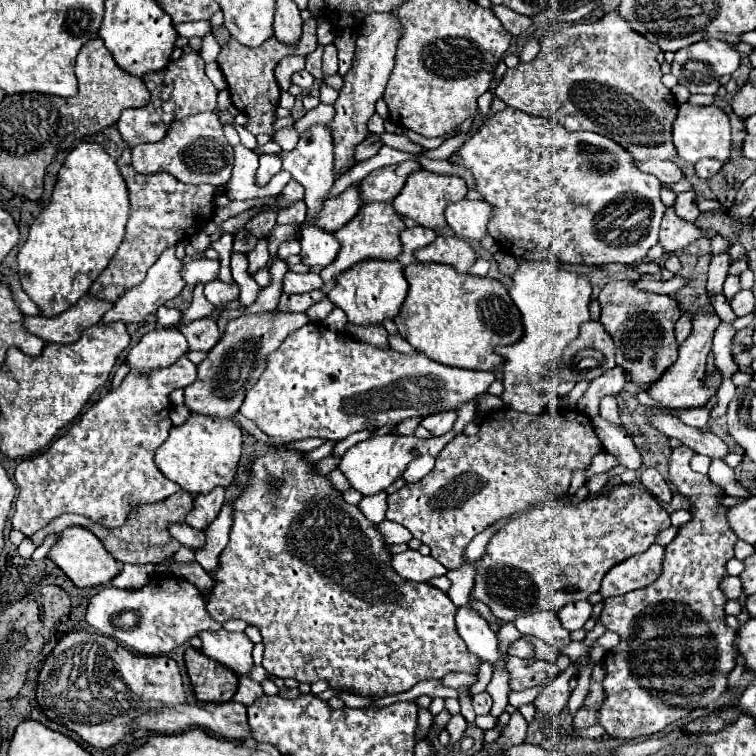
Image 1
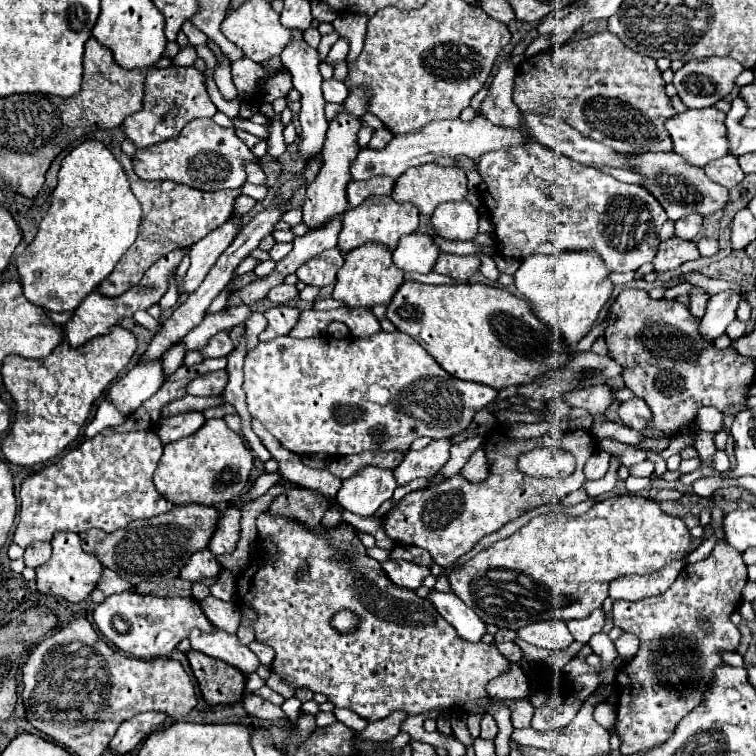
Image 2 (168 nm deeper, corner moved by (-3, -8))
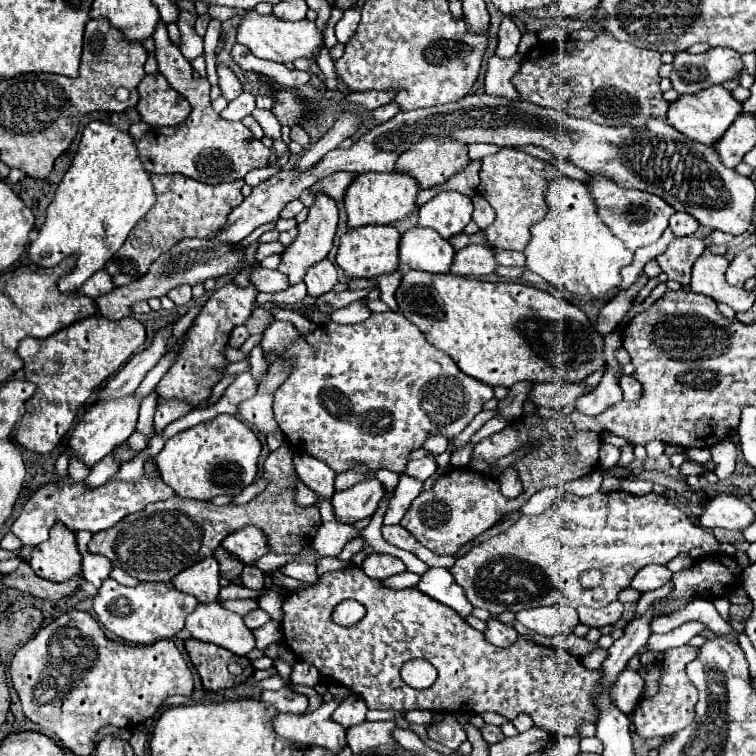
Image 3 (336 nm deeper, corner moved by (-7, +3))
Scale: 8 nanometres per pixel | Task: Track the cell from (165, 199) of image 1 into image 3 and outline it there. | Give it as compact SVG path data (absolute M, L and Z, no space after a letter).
M152 175L152 183L158 195L156 205L134 227L134 233L130 233L126 245L122 245L122 249L106 263L106 271L112 275L118 287L130 285L136 279L144 277L154 259L164 255L178 241L188 237L214 237L218 229L222 229L222 225L226 223L230 211L244 201L244 195L240 193L244 185L242 179L222 185L204 185L184 175Z

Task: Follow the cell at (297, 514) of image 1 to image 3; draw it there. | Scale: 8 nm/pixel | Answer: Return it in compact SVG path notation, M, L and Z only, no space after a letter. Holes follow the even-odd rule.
M360 567L352 571L332 571L324 573L320 581L308 591L290 593L284 601L284 621L282 631L288 647L296 653L298 659L312 663L322 675L332 677L352 693L360 695L368 709L394 709L394 711L410 711L410 709L428 709L440 713L484 713L494 711L502 717L514 721L518 713L526 713L534 719L534 725L546 729L554 737L576 737L582 723L596 723L596 703L594 695L600 691L608 691L612 703L624 713L630 715L634 707L642 699L644 681L634 669L624 669L610 689L602 685L602 669L586 669L582 661L568 653L566 649L536 645L524 641L522 637L510 649L498 649L482 637L480 631L472 629L454 609L446 605L438 605L418 589L384 589L380 581L366 577ZM346 599L356 599L366 607L366 615L350 627L340 627L332 621L332 611L338 603ZM408 659L426 659L436 671L438 679L428 689L412 689L400 677L400 667Z

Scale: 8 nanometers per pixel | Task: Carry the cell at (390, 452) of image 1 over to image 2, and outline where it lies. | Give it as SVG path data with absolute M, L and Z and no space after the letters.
M360 466L354 476L342 482L336 494L336 502L354 514L370 516L382 502L390 500L396 490L394 472L380 466Z

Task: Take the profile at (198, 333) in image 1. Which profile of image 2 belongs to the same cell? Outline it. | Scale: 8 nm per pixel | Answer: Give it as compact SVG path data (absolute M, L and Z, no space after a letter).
M218 332L208 340L208 344L204 348L200 348L200 354L204 358L222 358L222 356L228 356L232 352L232 348L234 348L234 344L228 338L228 332Z

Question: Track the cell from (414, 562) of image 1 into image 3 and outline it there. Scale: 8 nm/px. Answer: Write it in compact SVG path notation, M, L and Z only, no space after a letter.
M372 553L372 555L368 555L368 557L364 559L364 563L362 563L360 569L366 571L368 577L374 577L374 579L382 581L382 579L386 579L386 577L390 577L390 575L396 575L396 573L406 571L406 565L404 565L400 559L392 557L392 555Z

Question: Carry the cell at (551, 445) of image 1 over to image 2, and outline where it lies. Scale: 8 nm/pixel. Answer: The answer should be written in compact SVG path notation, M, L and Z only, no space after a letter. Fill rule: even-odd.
M494 430L486 438L484 446L488 454L488 478L484 482L468 482L462 474L454 474L440 484L430 484L422 490L406 494L384 518L384 530L396 544L420 546L428 550L442 568L448 568L458 562L460 556L470 552L478 540L496 532L506 522L526 514L544 504L554 504L578 490L584 484L582 468L592 452L592 436L588 430L572 430L560 436L560 440L550 438L550 434L542 438L512 438L502 430ZM544 446L560 446L568 450L576 458L576 470L568 478L538 478L528 476L518 470L518 456L530 452L534 448Z

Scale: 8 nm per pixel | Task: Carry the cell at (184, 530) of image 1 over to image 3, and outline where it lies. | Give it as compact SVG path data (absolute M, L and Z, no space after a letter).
M206 557L190 569L178 573L178 577L174 577L170 583L178 591L194 595L200 603L214 603L220 591L218 561L214 557Z

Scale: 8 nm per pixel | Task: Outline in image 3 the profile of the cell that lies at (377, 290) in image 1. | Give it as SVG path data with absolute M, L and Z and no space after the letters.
M366 225L362 229L348 229L340 237L340 247L336 261L348 277L376 279L382 273L392 273L400 265L398 261L398 241L400 233L392 225Z

